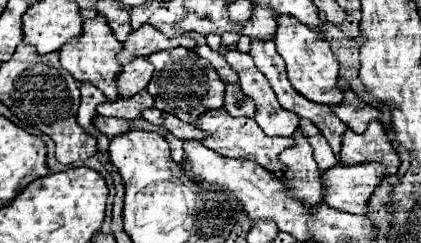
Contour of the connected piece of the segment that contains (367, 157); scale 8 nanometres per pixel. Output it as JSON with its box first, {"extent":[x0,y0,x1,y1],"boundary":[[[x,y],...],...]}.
{"extent":[339,120,399,174],"boundary":[[[373,120],[363,134],[355,134],[347,130],[343,134],[339,156],[343,164],[379,162],[385,166],[387,174],[395,174],[399,168],[399,156],[393,150],[391,142],[385,138],[385,132],[379,120]]]}

